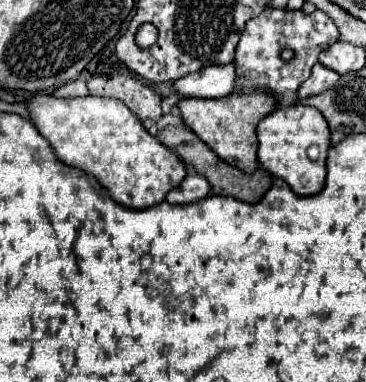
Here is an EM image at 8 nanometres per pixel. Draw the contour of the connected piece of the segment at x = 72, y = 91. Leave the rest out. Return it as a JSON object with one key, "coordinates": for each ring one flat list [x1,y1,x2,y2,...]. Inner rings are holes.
{"coordinates":[[75,79,75,81,63,85,61,89,57,89,53,95,59,98,67,98,83,97,83,95,87,95,87,93,89,93,89,91,87,91,87,87,85,87,85,81,83,81,83,79]]}

